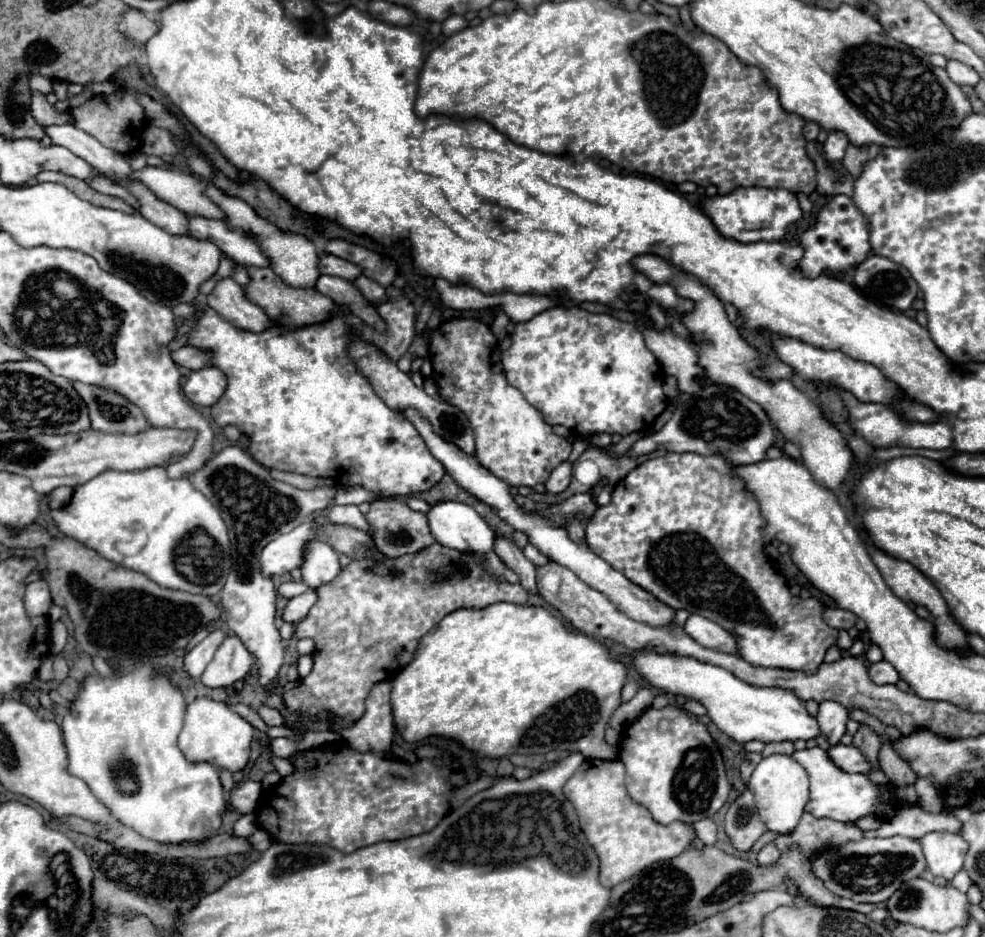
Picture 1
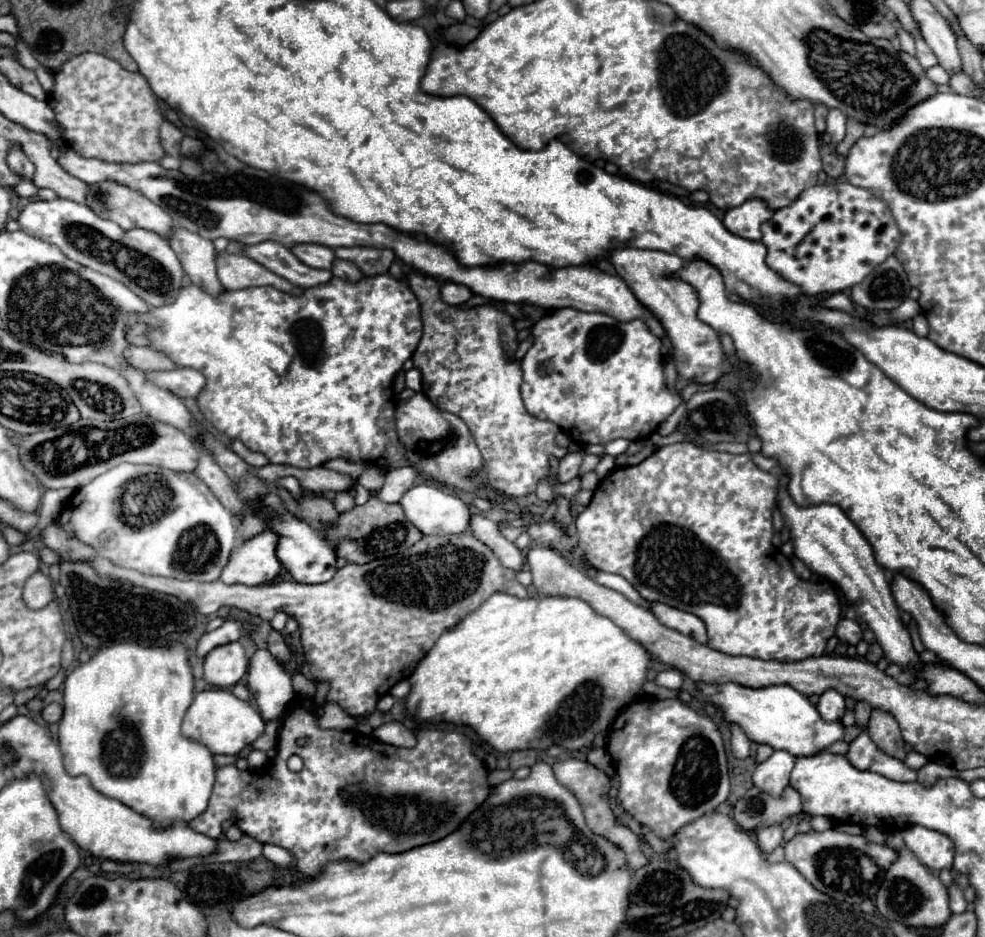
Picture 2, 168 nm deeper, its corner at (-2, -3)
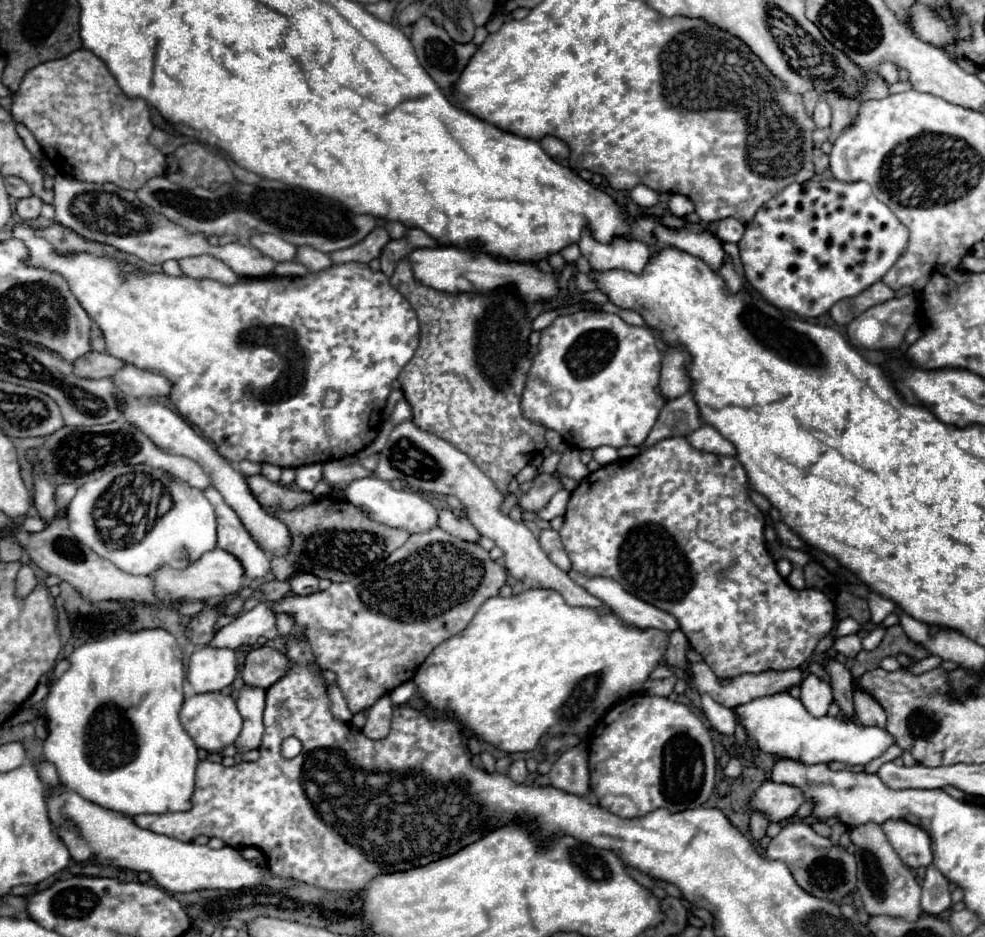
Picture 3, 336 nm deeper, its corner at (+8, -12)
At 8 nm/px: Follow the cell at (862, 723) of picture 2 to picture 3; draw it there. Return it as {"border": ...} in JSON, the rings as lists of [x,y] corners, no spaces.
{"border":[[[829,660],[825,664],[825,672],[831,678],[831,690],[833,698],[839,702],[841,710],[845,712],[847,718],[853,716],[853,704],[851,704],[851,672],[841,664],[839,660]]]}

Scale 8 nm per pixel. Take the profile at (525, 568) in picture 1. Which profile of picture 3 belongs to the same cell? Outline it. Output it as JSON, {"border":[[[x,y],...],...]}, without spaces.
{"border":[[[439,510],[437,526],[441,526],[445,532],[449,532],[455,538],[471,542],[479,540],[479,532],[475,532],[475,526],[467,520],[465,514],[455,514],[453,510]]]}

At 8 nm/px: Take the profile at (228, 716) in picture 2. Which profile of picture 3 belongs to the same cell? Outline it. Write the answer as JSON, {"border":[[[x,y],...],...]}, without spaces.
{"border":[[[207,692],[207,694],[197,694],[187,698],[183,702],[179,718],[185,732],[195,740],[197,746],[205,748],[207,752],[219,752],[223,746],[233,744],[243,724],[239,710],[235,706],[235,700],[229,694],[221,694],[221,692]]]}

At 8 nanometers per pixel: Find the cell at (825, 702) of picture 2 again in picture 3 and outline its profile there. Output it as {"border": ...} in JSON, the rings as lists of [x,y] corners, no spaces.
{"border":[[[807,674],[801,682],[801,702],[813,716],[825,716],[829,704],[833,702],[829,684],[815,674]]]}

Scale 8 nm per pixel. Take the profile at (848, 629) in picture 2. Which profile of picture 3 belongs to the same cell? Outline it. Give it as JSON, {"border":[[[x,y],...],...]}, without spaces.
{"border":[[[853,634],[853,636],[843,636],[843,638],[835,638],[835,646],[833,646],[839,654],[845,654],[847,658],[855,658],[861,650],[861,636]]]}

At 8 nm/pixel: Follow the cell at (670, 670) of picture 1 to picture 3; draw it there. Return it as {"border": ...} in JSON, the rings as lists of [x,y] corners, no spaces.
{"border":[[[779,692],[773,696],[763,696],[763,698],[755,698],[747,704],[741,706],[743,708],[743,724],[747,734],[757,742],[757,746],[763,752],[769,752],[777,758],[791,758],[791,760],[803,760],[805,764],[819,764],[819,762],[843,762],[843,764],[859,764],[865,766],[871,760],[879,758],[887,748],[891,748],[895,744],[895,738],[879,726],[863,726],[857,724],[853,718],[833,718],[833,716],[811,716],[805,706],[801,704],[801,700],[793,698],[787,692]]]}

